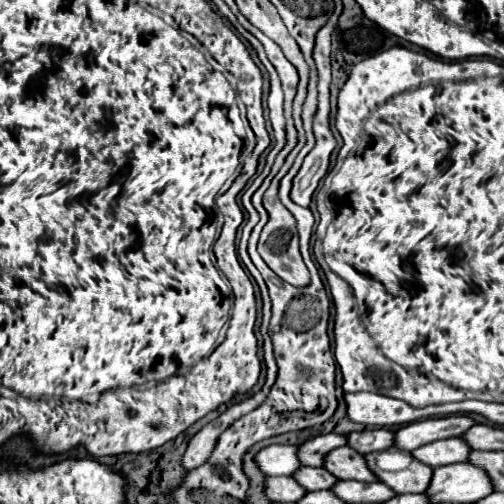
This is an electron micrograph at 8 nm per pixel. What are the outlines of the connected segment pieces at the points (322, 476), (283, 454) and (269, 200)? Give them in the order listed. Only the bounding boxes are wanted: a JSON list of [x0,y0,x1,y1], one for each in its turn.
[[293,466,337,490],[257,444,301,476],[259,172,309,286]]

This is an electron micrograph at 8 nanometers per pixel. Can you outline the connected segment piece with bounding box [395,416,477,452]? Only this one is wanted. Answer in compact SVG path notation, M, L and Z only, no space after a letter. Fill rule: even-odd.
M449 416L449 418L429 418L409 424L395 432L395 448L413 452L421 444L431 444L433 440L461 438L469 428L477 424L469 416Z

